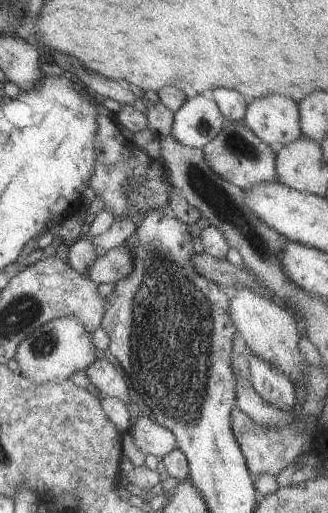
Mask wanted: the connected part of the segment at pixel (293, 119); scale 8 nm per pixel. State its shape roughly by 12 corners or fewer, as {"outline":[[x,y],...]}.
{"outline":[[254,98],[243,122],[276,148],[302,136],[298,103]]}

